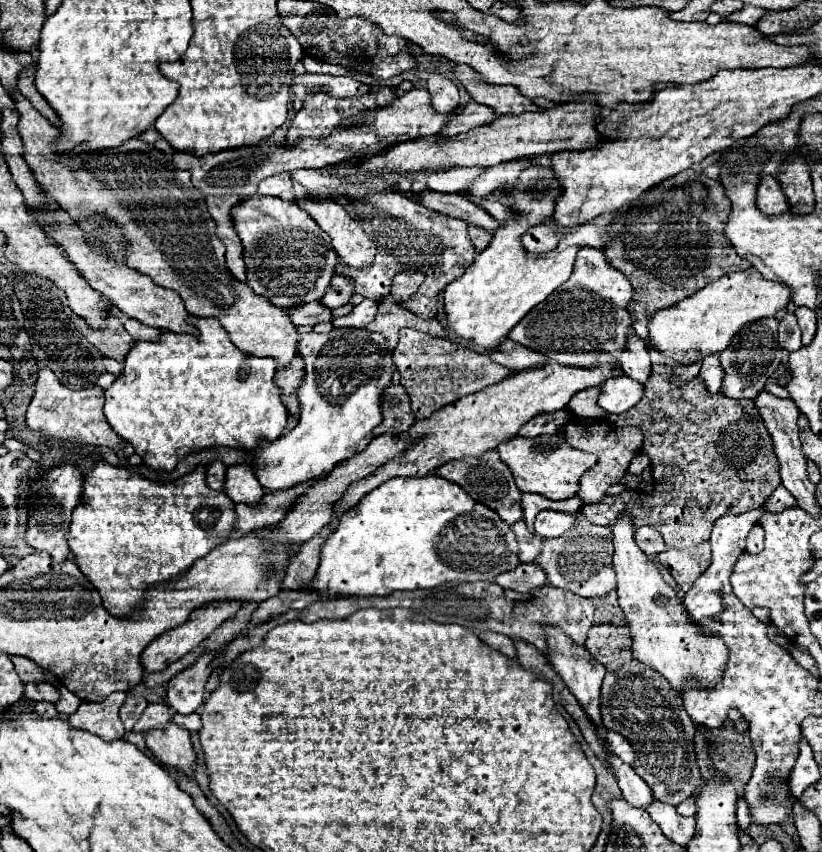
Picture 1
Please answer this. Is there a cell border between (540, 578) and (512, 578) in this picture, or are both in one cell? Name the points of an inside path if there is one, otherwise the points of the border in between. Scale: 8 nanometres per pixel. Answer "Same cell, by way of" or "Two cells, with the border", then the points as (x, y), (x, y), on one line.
Same cell, by way of (526, 579)

